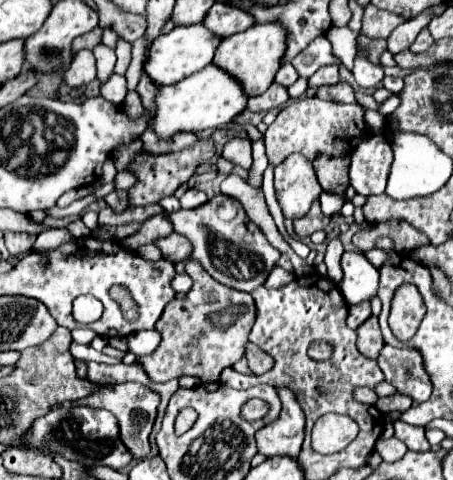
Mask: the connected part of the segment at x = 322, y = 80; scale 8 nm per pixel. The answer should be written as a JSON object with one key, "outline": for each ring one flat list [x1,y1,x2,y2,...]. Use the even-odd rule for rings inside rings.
{"outline":[[322,66,320,70,316,70,310,78,308,78,308,86,310,88,320,88,320,86,330,86,336,84,338,78,338,66]]}

